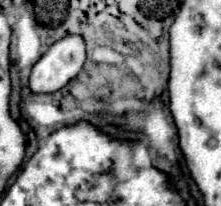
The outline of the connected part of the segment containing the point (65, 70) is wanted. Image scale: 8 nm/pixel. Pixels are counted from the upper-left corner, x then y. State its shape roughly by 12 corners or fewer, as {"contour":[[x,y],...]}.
{"contour":[[81,36],[57,40],[33,66],[29,88],[51,94],[83,68]]}

